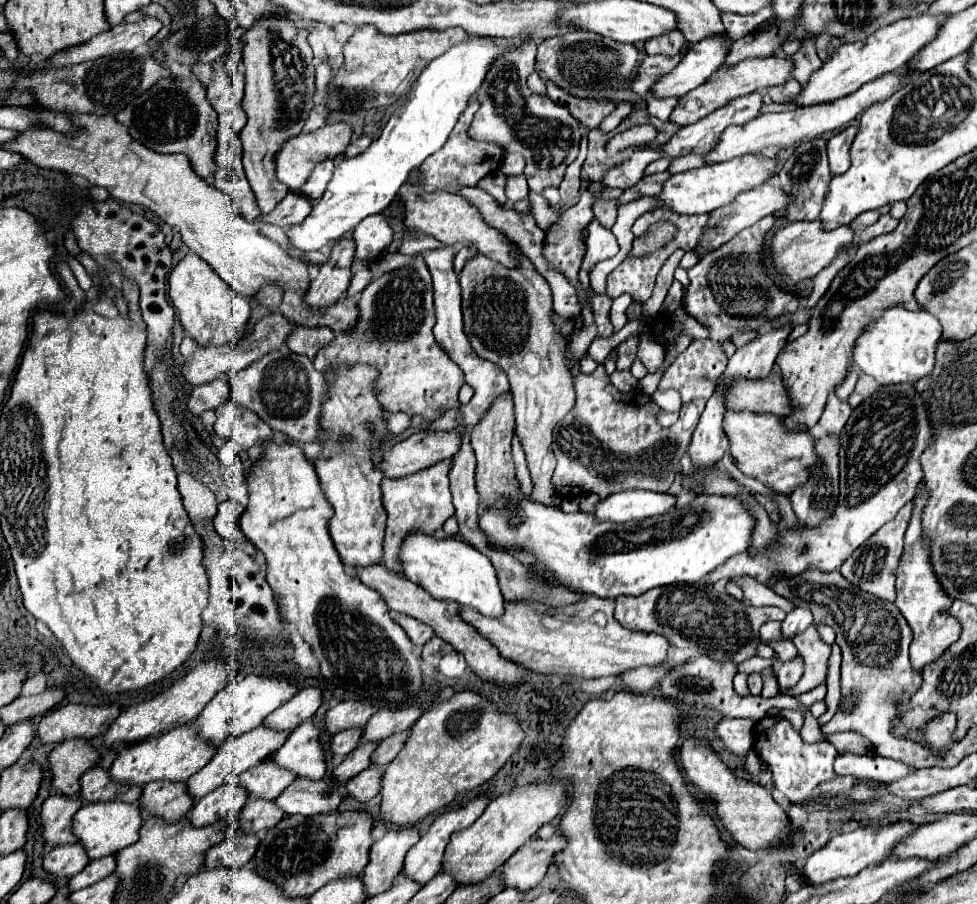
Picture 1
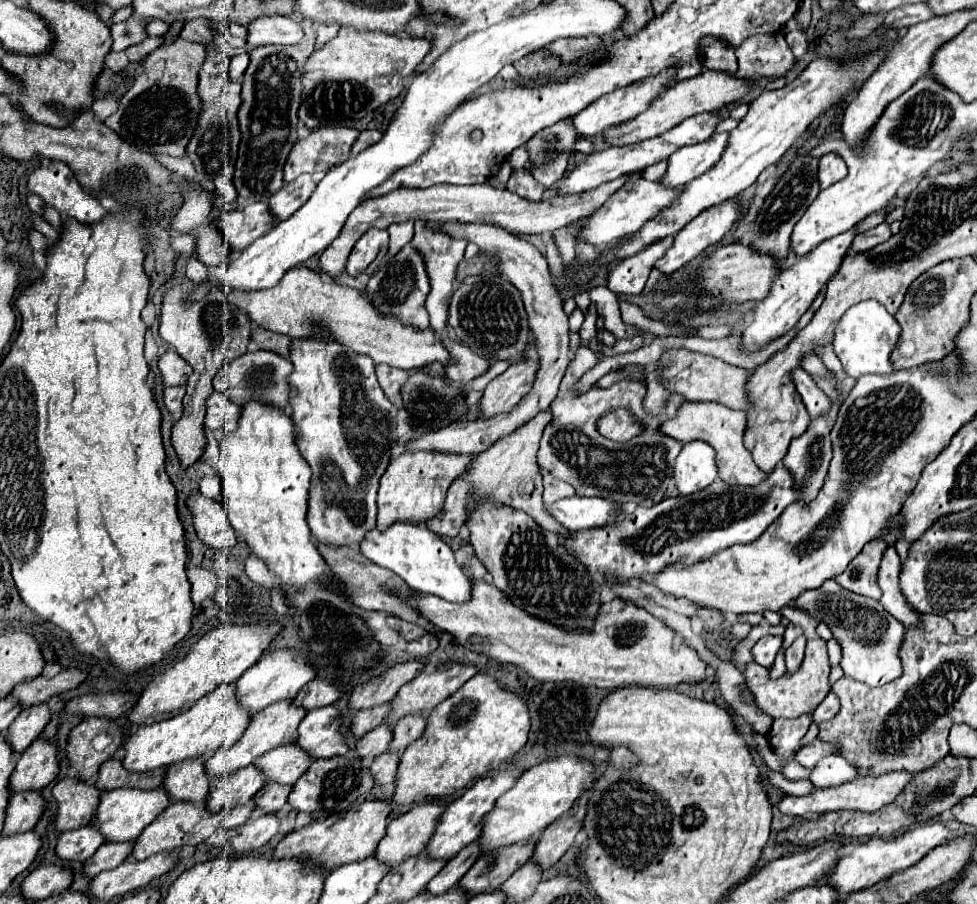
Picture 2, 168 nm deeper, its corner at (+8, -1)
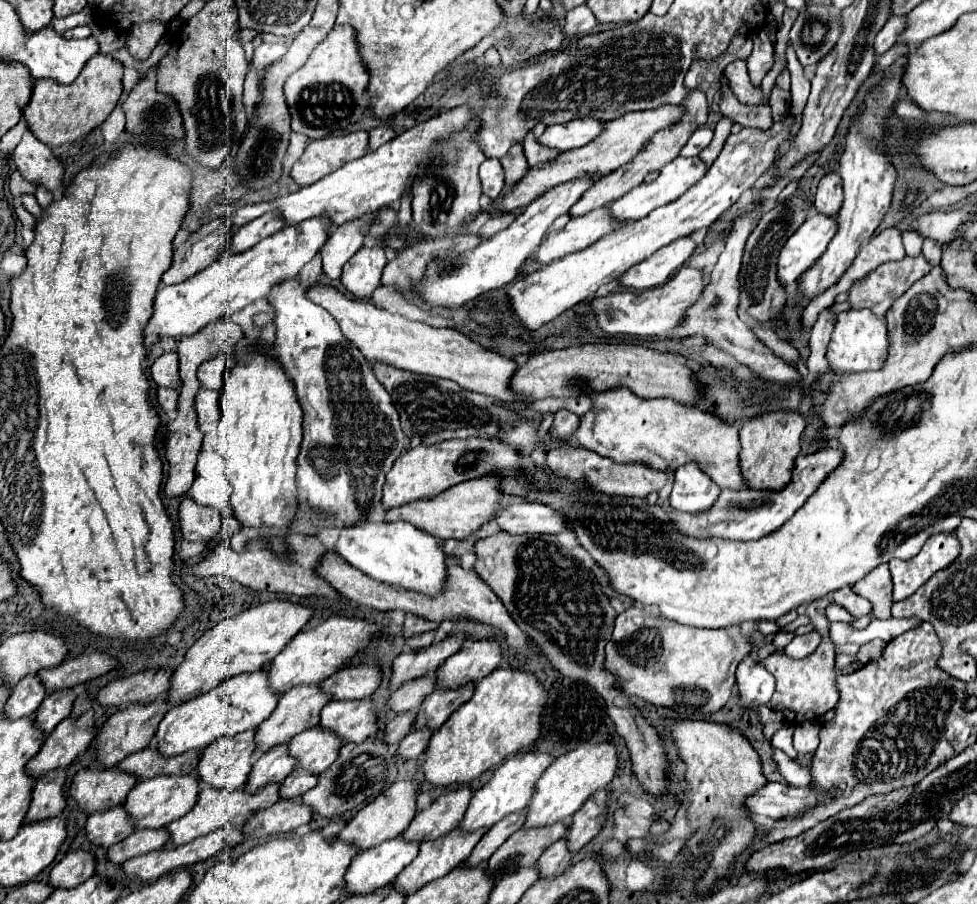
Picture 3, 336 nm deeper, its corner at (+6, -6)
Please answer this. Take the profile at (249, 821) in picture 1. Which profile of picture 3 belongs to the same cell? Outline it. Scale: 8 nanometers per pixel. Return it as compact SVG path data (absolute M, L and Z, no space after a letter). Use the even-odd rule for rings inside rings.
M295 767L289 777L281 783L281 797L285 799L297 799L301 797L305 791L313 789L317 785L317 775L303 769L303 767Z

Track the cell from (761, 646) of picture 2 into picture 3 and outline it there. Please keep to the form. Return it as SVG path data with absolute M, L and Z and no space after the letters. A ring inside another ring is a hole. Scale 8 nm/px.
M741 663L737 669L737 693L739 707L745 711L755 711L757 707L769 703L775 691L775 679L759 663Z

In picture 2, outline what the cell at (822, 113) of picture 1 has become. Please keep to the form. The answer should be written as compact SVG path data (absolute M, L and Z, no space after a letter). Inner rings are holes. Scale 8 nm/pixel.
M717 132L707 142L695 144L695 146L683 146L679 154L673 154L669 158L667 172L663 176L665 186L679 186L695 180L703 172L711 170L721 158L721 154L727 148L729 132Z

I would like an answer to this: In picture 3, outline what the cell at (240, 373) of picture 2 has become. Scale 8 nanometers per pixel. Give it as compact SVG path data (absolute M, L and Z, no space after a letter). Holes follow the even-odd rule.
M219 353L217 357L201 363L197 369L197 377L203 387L209 387L213 391L221 391L225 383L225 371L229 367L229 357L225 353Z

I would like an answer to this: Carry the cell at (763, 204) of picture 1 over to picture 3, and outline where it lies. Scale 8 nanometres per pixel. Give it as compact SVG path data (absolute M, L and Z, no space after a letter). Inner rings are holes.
M685 237L685 239L677 239L665 247L661 247L661 251L655 251L653 257L633 265L629 271L625 271L619 277L619 285L623 289L635 289L635 291L643 291L643 289L651 289L657 287L661 283L665 283L669 279L669 275L673 275L695 251L695 243Z

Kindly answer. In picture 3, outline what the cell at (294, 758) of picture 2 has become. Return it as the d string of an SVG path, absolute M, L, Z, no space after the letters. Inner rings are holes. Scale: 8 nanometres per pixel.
M321 725L311 727L289 741L289 751L299 759L299 767L305 767L317 775L339 757L341 747L343 741L331 729Z

